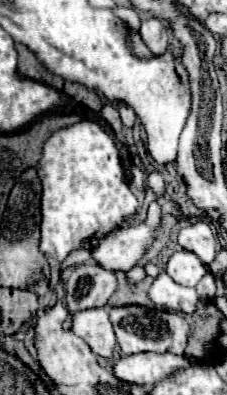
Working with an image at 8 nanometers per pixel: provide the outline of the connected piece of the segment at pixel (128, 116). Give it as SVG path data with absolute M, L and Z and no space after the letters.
M117 104L117 110L119 110L119 114L121 114L123 126L127 126L127 128L133 128L133 124L135 124L135 120L137 120L137 116L135 116L133 108L129 108L127 104Z

